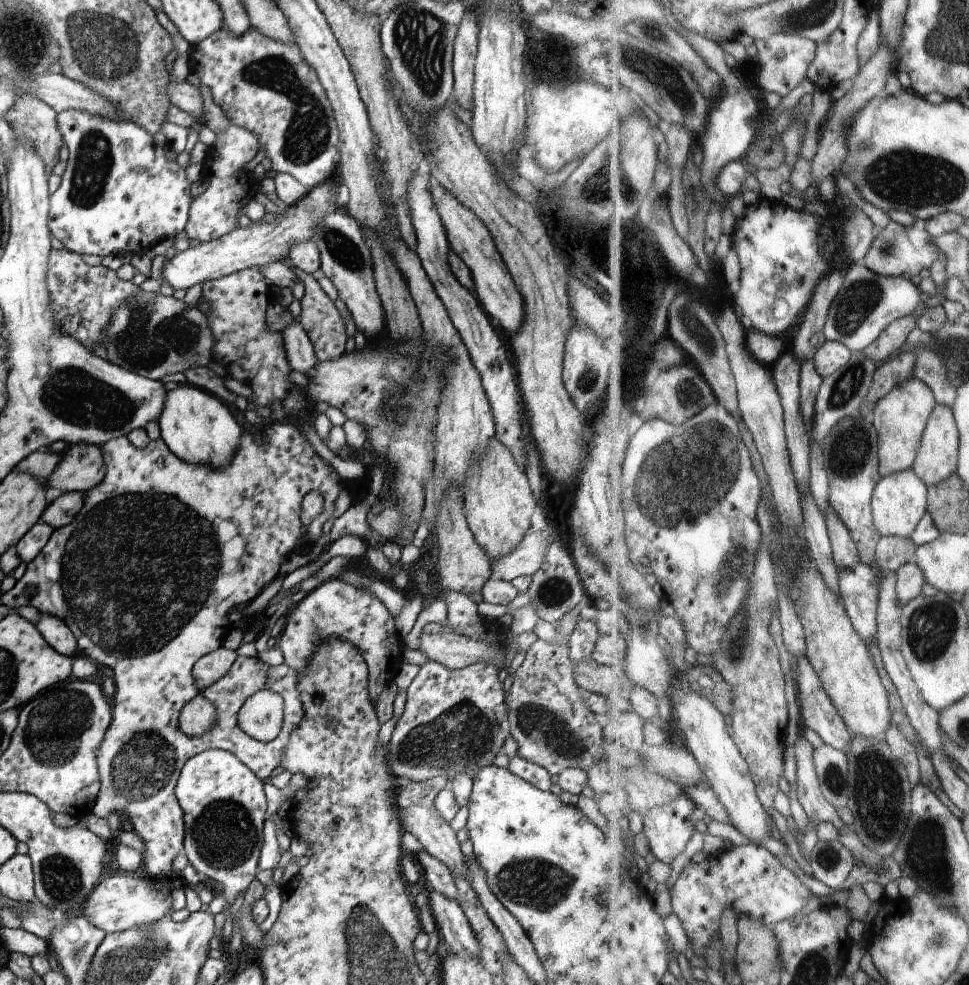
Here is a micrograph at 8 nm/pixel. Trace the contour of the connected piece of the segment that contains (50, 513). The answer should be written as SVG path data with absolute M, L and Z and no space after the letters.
M64 492L59 497L52 497L39 520L46 522L53 529L62 528L76 518L76 514L80 512L82 506L84 506L83 492Z

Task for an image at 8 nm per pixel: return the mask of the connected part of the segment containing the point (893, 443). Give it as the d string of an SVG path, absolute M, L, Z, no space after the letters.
M917 376L904 380L892 390L892 394L884 396L874 409L874 424L881 433L881 460L883 476L890 476L908 468L915 468L916 460L922 450L922 442L928 430L932 414L940 404L936 392L928 382Z

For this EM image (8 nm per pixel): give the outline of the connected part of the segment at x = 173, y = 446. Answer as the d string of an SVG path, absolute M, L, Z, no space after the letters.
M187 382L166 392L158 422L166 447L174 456L189 464L210 464L214 468L230 464L232 456L239 450L243 436L242 428L230 414L226 402Z

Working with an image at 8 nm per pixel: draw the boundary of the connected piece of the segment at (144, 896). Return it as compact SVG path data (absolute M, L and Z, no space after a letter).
M120 871L116 876L110 876L94 886L90 896L81 907L80 913L86 920L90 920L90 924L98 926L107 934L120 933L133 927L144 927L146 924L163 921L173 914L173 899L166 890L152 886L158 880L130 876Z

